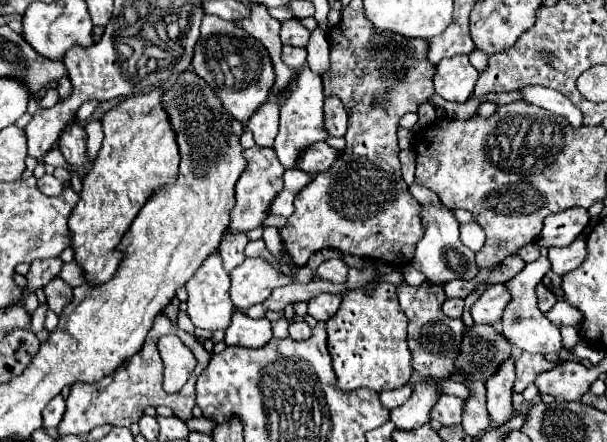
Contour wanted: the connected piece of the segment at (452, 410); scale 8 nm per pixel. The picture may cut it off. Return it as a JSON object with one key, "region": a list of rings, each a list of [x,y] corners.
{"region":[[[441,394],[435,406],[431,408],[431,418],[439,420],[443,426],[459,424],[463,414],[463,400],[451,394]]]}

